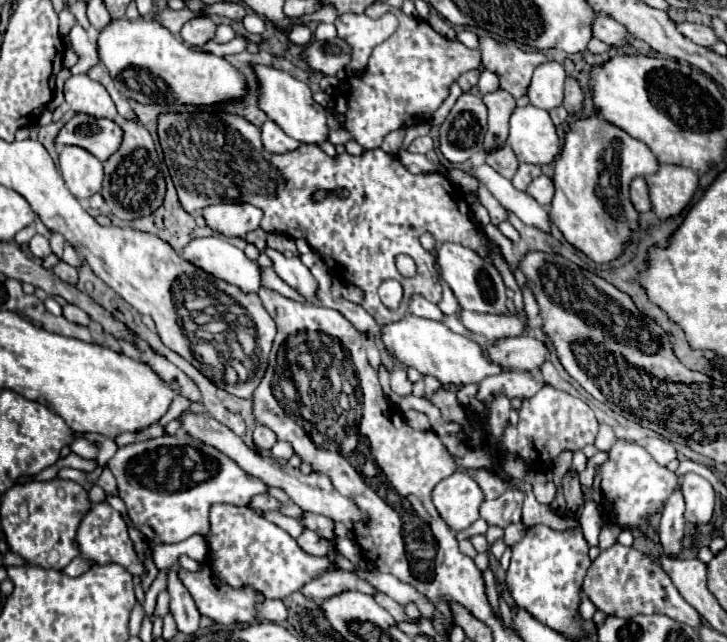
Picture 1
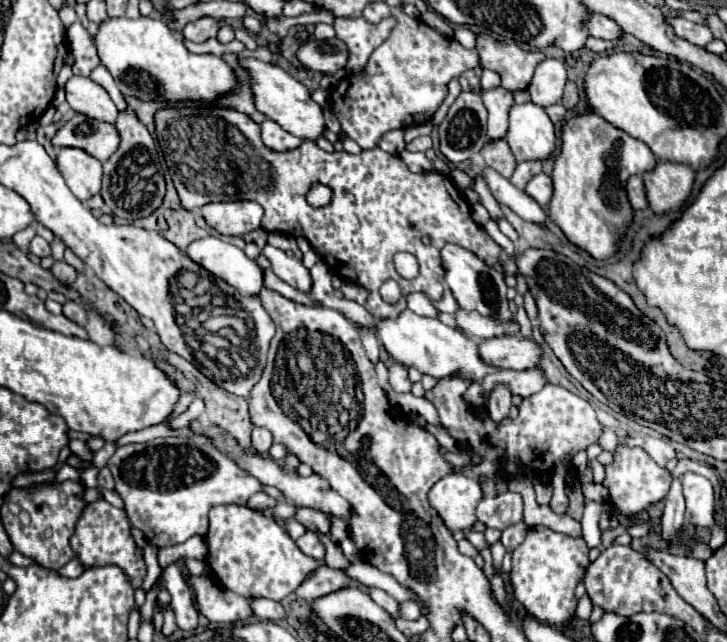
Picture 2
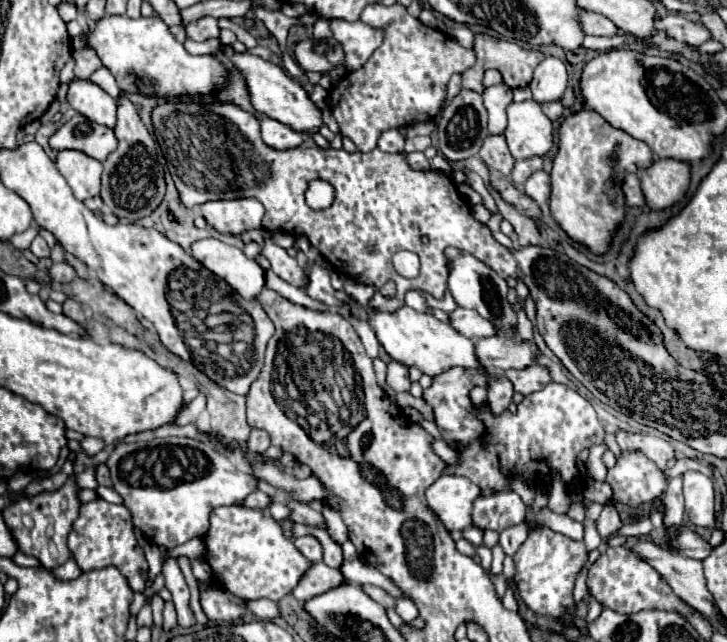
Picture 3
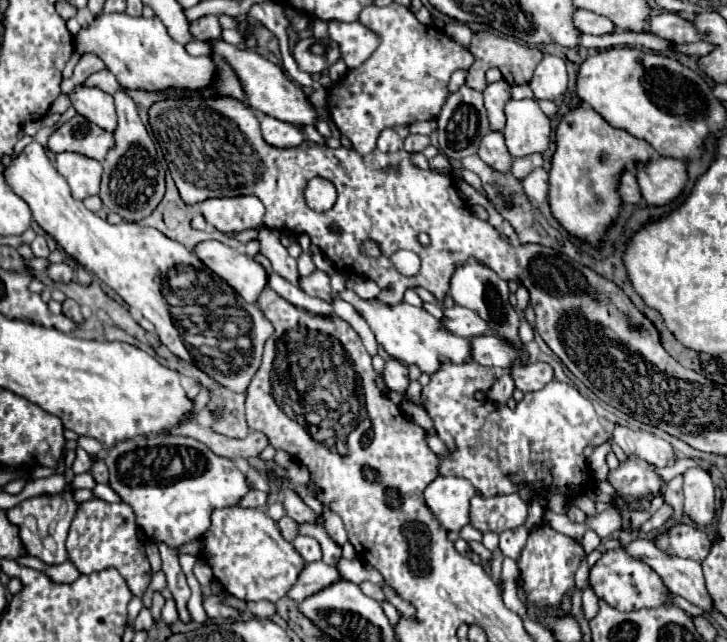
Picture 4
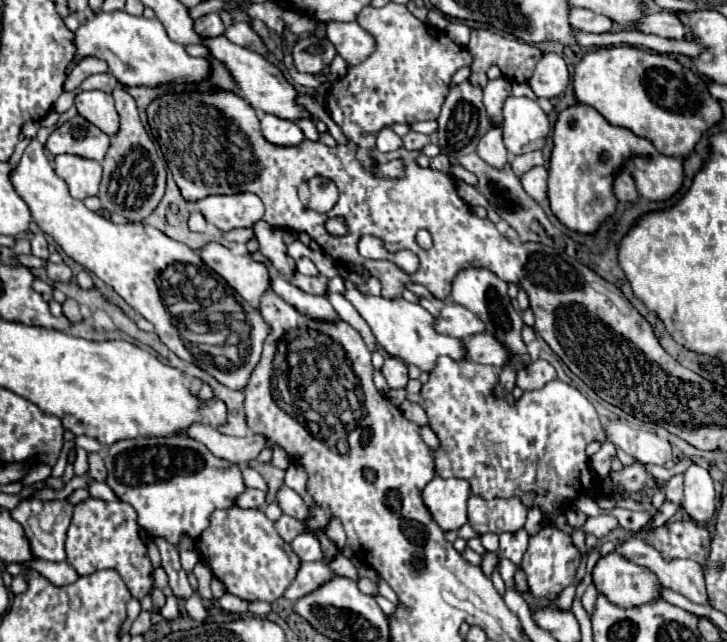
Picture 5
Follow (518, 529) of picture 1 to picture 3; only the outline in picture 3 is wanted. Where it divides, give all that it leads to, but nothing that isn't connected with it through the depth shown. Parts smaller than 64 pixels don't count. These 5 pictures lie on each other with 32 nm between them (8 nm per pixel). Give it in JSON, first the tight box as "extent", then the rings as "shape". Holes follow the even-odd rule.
{"extent":[500,522,530,556],"shape":[[[526,522],[502,530],[502,534],[500,534],[500,544],[502,544],[502,548],[504,548],[504,552],[506,552],[508,556],[514,556],[514,552],[524,544],[524,540],[526,540],[526,536],[528,536],[528,530],[530,530],[530,528],[528,528]]]}

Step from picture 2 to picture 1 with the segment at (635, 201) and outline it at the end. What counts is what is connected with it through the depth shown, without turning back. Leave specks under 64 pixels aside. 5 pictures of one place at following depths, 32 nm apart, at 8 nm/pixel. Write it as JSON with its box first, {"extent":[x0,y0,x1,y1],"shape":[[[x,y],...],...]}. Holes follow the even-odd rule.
{"extent":[630,178,652,212],"shape":[[[634,178],[632,180],[632,184],[630,184],[630,198],[632,198],[632,204],[634,204],[634,208],[638,212],[652,210],[650,194],[648,194],[648,186],[646,186],[644,178]]]}

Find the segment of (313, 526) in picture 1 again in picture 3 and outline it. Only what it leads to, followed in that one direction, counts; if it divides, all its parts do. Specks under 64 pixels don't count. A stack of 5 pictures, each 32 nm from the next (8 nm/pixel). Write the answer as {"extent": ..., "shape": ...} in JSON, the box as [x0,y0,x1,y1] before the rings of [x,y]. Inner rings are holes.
{"extent":[288,500,326,528],"shape":[[[288,500],[288,506],[292,510],[290,514],[290,520],[294,522],[300,522],[300,524],[308,524],[308,526],[318,526],[318,528],[326,528],[326,520],[320,512],[316,512],[314,508],[306,506],[306,504],[300,504],[296,500]]]}

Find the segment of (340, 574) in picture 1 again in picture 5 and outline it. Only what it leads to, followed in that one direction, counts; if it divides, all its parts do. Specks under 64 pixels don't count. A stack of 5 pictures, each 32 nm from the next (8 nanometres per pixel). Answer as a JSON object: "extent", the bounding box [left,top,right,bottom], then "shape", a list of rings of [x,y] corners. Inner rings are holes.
{"extent":[284,562,336,600],"shape":[[[302,562],[296,580],[290,584],[290,588],[286,590],[284,598],[288,600],[300,600],[302,596],[308,596],[310,592],[314,592],[314,588],[320,588],[322,584],[326,584],[326,580],[332,580],[336,574],[334,570],[320,562]]]}

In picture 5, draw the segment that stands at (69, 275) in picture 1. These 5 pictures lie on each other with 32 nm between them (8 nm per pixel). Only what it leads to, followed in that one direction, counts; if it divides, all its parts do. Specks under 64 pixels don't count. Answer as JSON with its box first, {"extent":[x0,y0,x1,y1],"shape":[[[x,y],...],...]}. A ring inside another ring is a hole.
{"extent":[46,262,72,282],"shape":[[[48,262],[46,264],[46,272],[48,272],[48,278],[52,282],[70,282],[70,278],[72,278],[72,270],[64,262],[62,264]]]}

